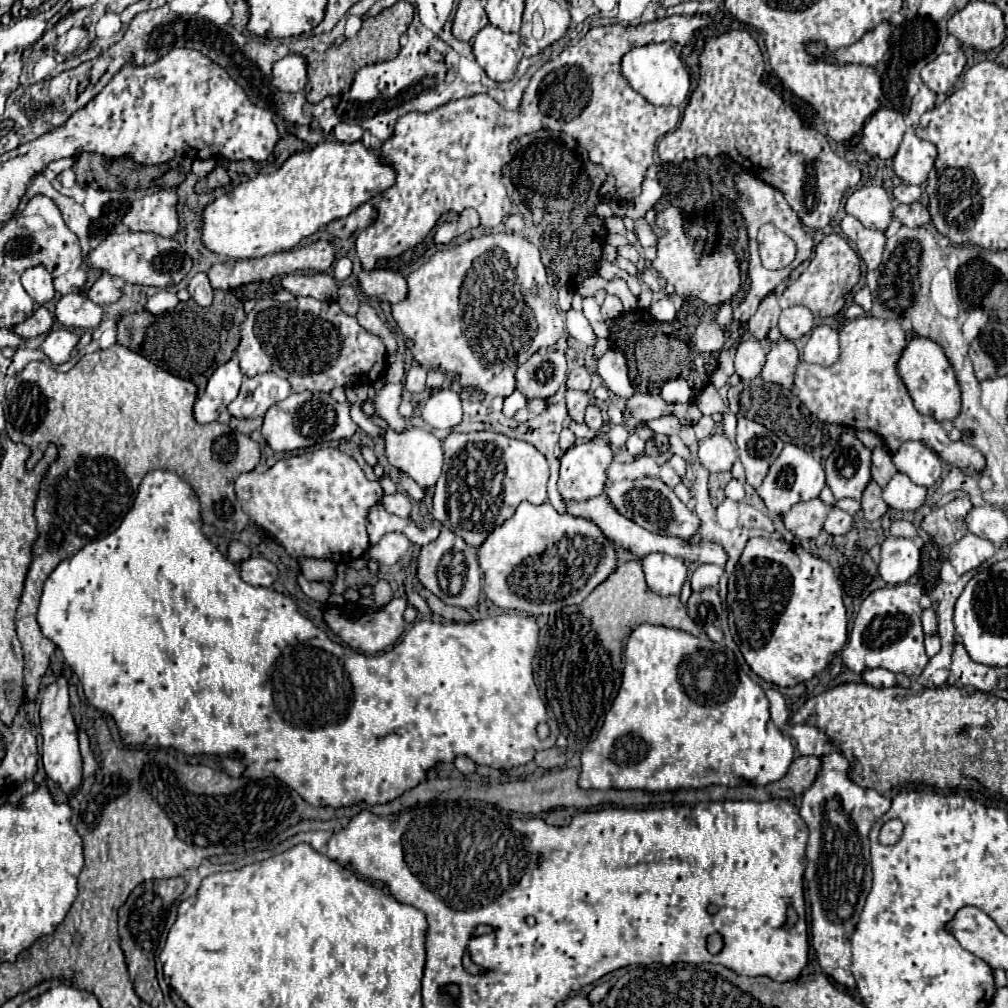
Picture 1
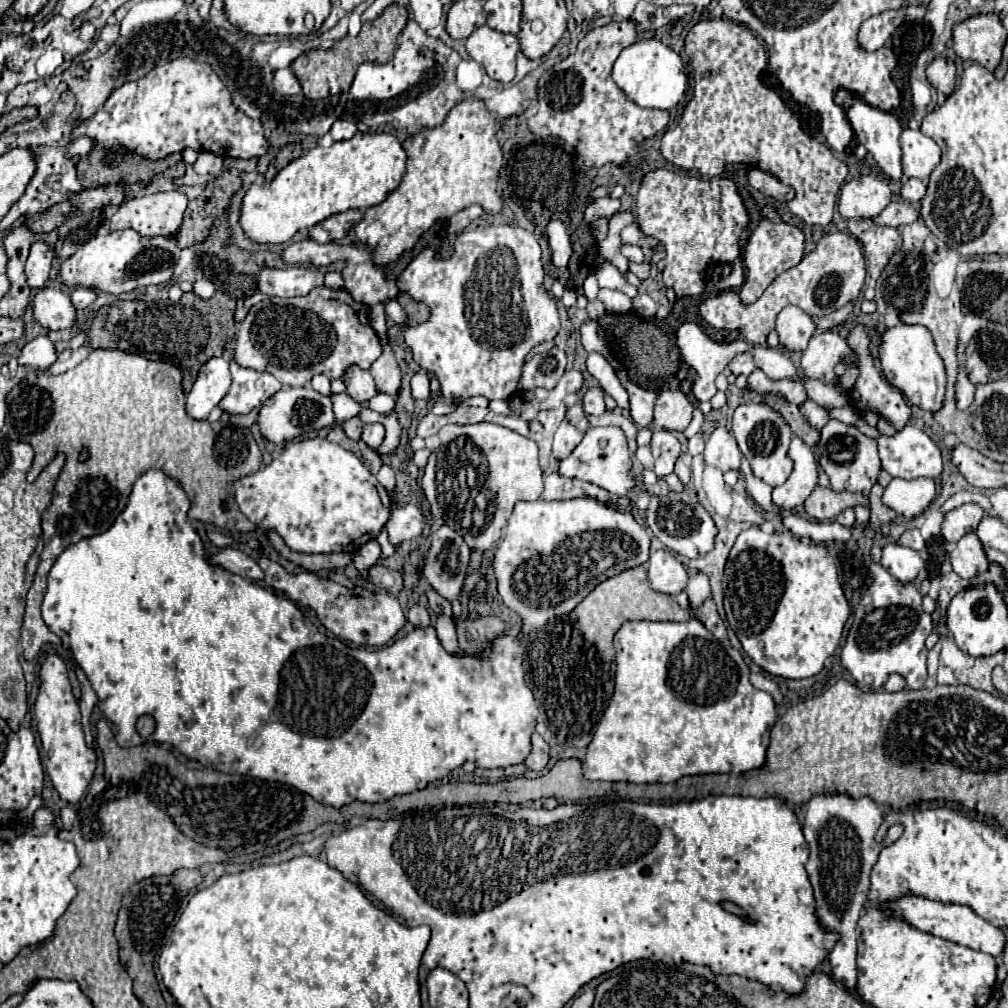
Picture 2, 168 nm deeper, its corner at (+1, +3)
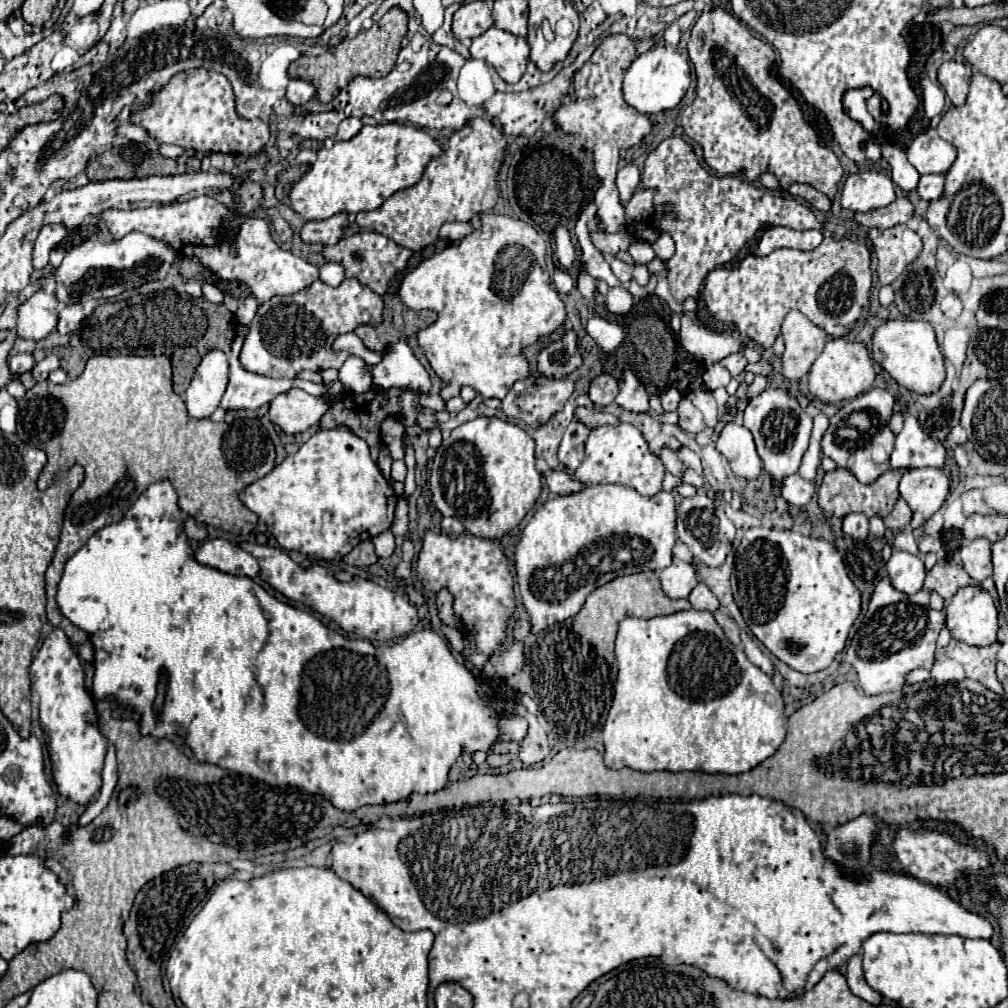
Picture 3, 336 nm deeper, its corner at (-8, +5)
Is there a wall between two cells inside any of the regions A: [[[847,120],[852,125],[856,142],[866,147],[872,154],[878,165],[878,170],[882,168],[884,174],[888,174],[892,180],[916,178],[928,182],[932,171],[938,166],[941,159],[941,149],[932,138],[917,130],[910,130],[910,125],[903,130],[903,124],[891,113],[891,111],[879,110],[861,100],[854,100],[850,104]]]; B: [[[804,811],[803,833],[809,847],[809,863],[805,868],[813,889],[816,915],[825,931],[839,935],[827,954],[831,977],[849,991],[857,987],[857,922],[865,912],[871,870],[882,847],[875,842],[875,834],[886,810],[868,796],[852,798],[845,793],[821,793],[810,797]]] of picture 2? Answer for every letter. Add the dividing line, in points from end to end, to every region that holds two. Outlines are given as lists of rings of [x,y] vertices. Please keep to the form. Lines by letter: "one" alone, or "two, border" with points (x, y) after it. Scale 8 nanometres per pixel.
A: two, border (903, 130), (899, 138), (900, 167), (903, 177)
B: one

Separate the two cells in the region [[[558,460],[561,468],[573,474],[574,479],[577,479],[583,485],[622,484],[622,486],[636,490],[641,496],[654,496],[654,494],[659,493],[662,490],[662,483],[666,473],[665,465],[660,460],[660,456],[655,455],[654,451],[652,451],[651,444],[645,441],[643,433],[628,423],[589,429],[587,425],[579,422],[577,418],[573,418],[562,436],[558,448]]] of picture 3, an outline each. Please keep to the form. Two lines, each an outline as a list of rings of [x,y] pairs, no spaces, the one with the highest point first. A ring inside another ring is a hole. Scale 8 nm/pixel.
[[[577,418],[567,425],[558,448],[558,460],[561,468],[573,474],[584,460],[585,446],[591,429]]]
[[[628,423],[605,425],[591,429],[585,446],[584,460],[573,473],[583,485],[622,484],[639,492],[641,496],[654,496],[662,490],[665,465],[652,451],[643,433]]]

